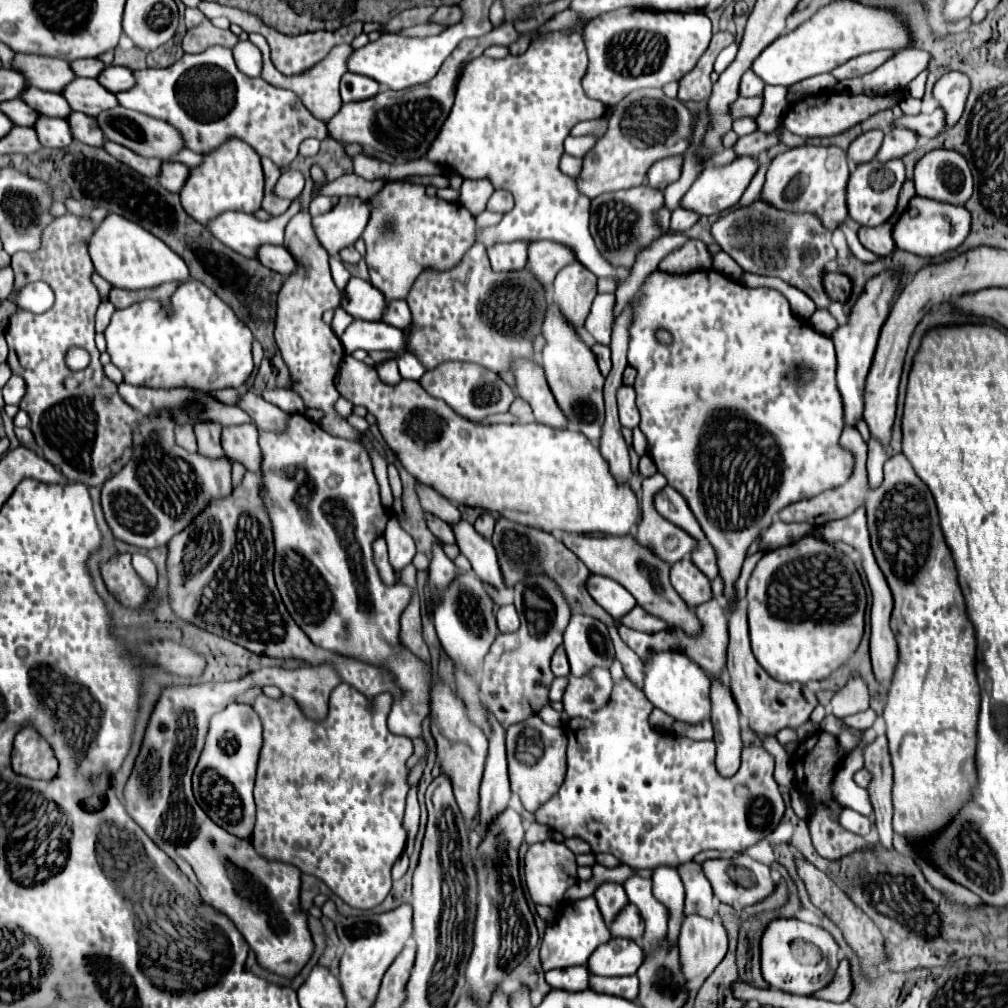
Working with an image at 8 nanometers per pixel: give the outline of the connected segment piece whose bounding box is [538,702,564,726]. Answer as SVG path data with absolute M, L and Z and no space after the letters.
M550 702L546 704L546 706L542 706L542 710L538 712L538 716L546 722L546 724L552 724L552 726L560 726L562 724L562 714L558 714L552 706L550 706Z

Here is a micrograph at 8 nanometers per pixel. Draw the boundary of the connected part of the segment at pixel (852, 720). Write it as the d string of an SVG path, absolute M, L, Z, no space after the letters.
M866 710L866 712L860 712L860 714L852 714L848 718L844 718L844 724L850 726L850 728L856 728L856 730L866 730L874 724L876 720L876 712L874 710Z

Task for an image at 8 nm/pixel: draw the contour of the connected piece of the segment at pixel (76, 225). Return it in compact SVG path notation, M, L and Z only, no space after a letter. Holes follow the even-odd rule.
M68 212L68 214L64 214L64 216L54 218L54 220L44 228L42 246L40 246L40 250L36 250L36 254L32 254L32 252L18 252L18 254L12 256L12 270L14 270L16 280L14 280L14 288L12 288L12 292L10 292L10 302L16 304L14 298L18 296L18 292L20 292L26 284L36 282L36 280L46 282L46 284L54 290L56 302L54 302L54 306L52 306L48 312L44 312L44 314L30 314L28 310L22 310L20 306L16 306L18 310L16 310L14 316L10 316L10 324L8 324L8 328L6 328L6 342L8 342L8 346L10 346L8 366L10 366L12 374L22 376L24 382L26 382L26 388L28 388L28 390L26 390L24 400L20 402L20 408L22 408L24 412L28 412L28 416L30 416L30 430L34 432L36 444L42 448L44 458L46 458L50 464L54 464L56 468L60 468L60 472L62 472L70 482L82 482L82 484L86 484L86 486L102 486L102 484L106 482L106 474L112 472L112 464L114 464L116 460L120 460L128 448L132 448L132 434L134 434L134 428L140 424L138 412L132 410L132 406L128 406L128 402L124 402L124 398L120 398L120 394L118 394L118 384L114 384L114 382L104 374L102 364L100 364L100 352L98 352L98 348L96 348L96 344L94 344L94 314L96 314L96 308L98 308L98 304L100 304L100 294L98 294L96 286L92 284L94 264L92 264L92 258L90 258L90 254L88 254L88 242L90 242L90 238L92 238L94 230L96 230L96 228L94 228L94 222L90 220L90 216L74 216L72 212ZM74 346L84 348L84 350L90 354L90 364L88 364L84 370L78 370L78 372L72 372L72 370L68 368L68 364L66 364L66 352L68 352L70 348L74 348Z

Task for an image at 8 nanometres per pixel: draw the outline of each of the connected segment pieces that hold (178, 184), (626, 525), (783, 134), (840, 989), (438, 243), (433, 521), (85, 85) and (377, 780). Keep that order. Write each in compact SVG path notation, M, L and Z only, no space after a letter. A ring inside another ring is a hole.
M168 162L168 164L162 164L162 170L160 170L160 184L170 190L170 192L178 192L184 188L184 182L190 174L190 168L182 162Z
M352 356L344 358L336 376L336 388L354 406L366 406L368 412L376 416L386 444L396 452L406 470L422 484L438 490L450 502L454 500L464 506L478 506L488 512L498 512L508 520L546 532L564 530L576 534L602 532L612 536L628 536L642 518L640 500L630 484L618 484L600 450L580 432L556 430L538 422L494 426L468 422L466 418L452 412L444 400L432 398L428 392L424 392L418 382L402 380L394 386L388 386L378 378L374 366L366 366Z
M782 126L778 128L778 138L780 138L782 144L786 144L786 146L790 146L790 148L794 148L794 146L804 146L804 144L806 144L804 138L794 136L794 134L790 133L785 128L782 128Z
M842 958L834 980L824 990L820 990L816 998L830 1000L830 1002L848 1002L852 992L854 992L854 984L852 984L852 974L850 974L850 960Z
M392 182L392 184L386 184L384 190L372 198L372 216L362 238L366 240L366 264L370 270L370 282L390 302L390 300L406 298L416 276L424 268L434 266L436 270L448 270L450 266L456 266L462 260L464 252L474 244L474 216L460 202L428 198L424 192L424 186ZM386 222L392 222L392 232L384 230Z
M426 514L426 520L428 520L428 528L430 532L442 542L442 544L456 544L456 538L454 538L454 532L452 532L452 526L442 522L440 518L432 516L432 514Z
M76 78L76 82L70 82L62 96L68 100L70 108L76 112L84 112L88 116L98 116L104 110L116 108L116 96L108 90L104 90L104 86L100 86L98 80L94 78Z
M340 684L332 690L330 694L330 710L328 718L324 722L312 722L302 716L300 708L296 708L296 702L288 696L282 696L280 700L272 700L264 694L260 694L254 702L254 710L260 716L262 728L264 728L264 744L260 750L260 760L258 760L258 774L256 774L256 786L254 786L254 800L256 800L256 828L252 834L252 844L256 850L262 850L264 858L270 860L282 860L292 866L296 866L300 872L310 874L320 878L336 896L340 896L348 906L360 908L360 910L370 910L378 906L390 892L392 880L390 880L390 868L396 862L396 858L404 852L404 840L406 832L402 828L402 814L404 814L404 800L408 792L408 768L406 760L412 754L412 742L406 736L396 736L388 730L386 718L392 706L392 694L378 694L376 698L366 698L360 694L356 688L348 684Z

